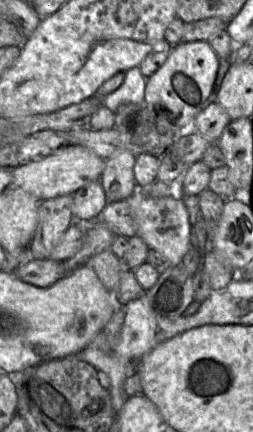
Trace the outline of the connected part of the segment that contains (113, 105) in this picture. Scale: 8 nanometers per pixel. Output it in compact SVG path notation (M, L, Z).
M139 67L130 68L125 72L122 84L103 98L103 105L115 114L124 103L144 104L146 79Z

